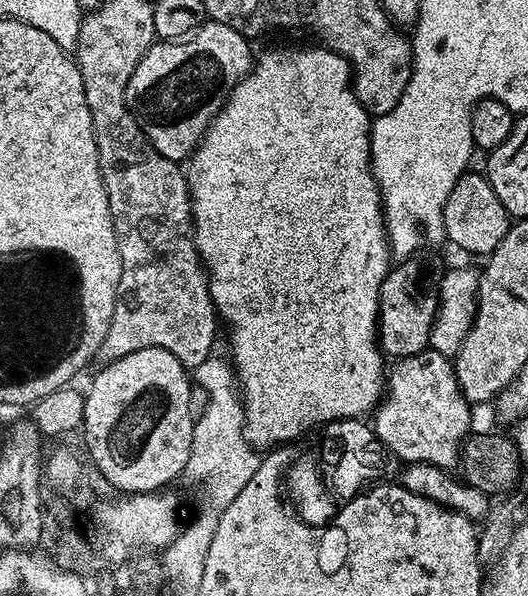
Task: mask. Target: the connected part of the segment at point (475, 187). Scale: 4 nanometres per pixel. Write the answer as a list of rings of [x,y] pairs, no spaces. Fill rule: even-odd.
[[[466,171],[464,176],[459,177],[455,190],[447,194],[447,202],[443,206],[443,226],[448,243],[485,258],[497,249],[499,242],[503,242],[511,227],[511,217],[503,202],[499,202],[499,194],[495,194],[488,175],[481,173],[480,176],[473,171]]]

